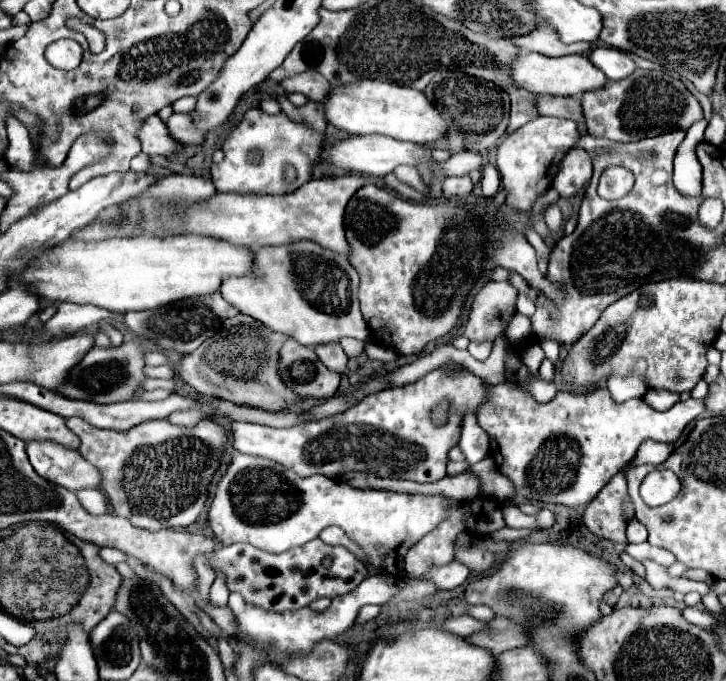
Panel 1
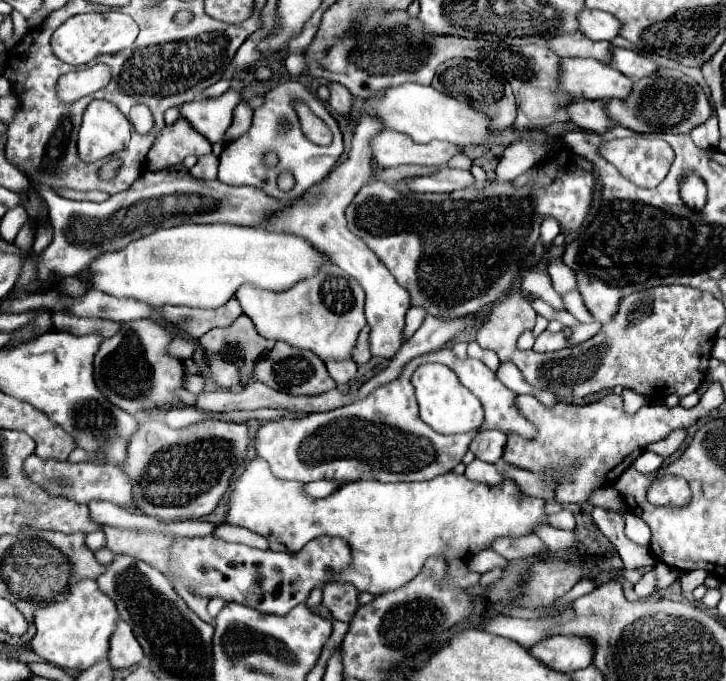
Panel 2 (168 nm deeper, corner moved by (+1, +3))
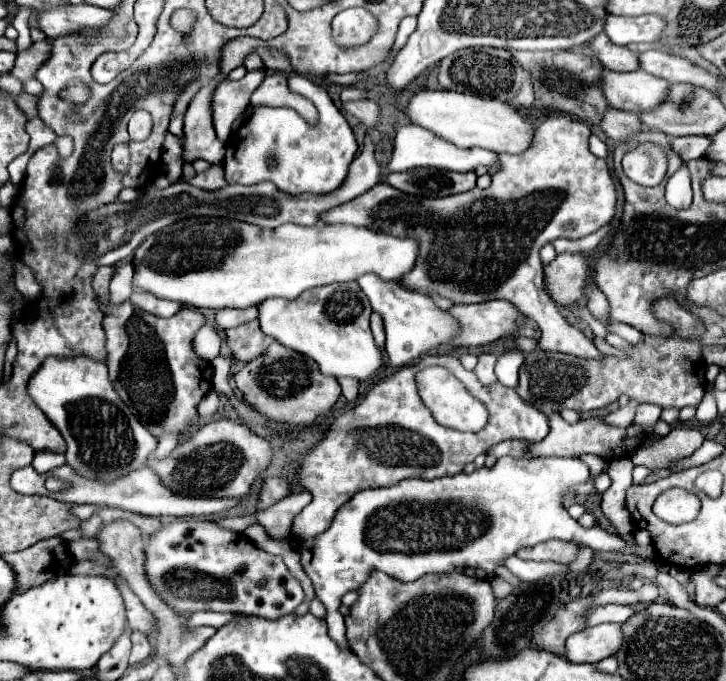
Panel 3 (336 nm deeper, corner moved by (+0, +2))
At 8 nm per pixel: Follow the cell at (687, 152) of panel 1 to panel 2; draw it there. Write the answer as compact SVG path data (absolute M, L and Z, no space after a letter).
M687 175L681 183L681 199L685 201L685 205L689 209L701 211L705 205L705 195L707 195L707 187L703 183L701 177L697 175Z

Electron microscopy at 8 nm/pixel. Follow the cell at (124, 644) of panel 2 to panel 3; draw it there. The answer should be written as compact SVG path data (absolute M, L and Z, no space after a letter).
M132 632L132 652L130 652L130 664L138 664L142 660L146 660L152 654L152 646L148 642L146 636L142 636L142 632Z

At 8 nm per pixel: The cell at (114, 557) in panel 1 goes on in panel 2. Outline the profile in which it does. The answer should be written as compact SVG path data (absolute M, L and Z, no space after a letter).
M101 531L89 533L89 535L85 535L85 545L87 545L91 551L97 551L97 549L105 547L105 537L101 535Z

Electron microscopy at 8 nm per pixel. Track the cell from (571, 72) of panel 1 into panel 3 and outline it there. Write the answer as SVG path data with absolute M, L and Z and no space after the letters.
M602 70L600 88L612 108L628 112L652 110L660 102L664 102L668 94L668 82L646 74L644 70L634 72Z

